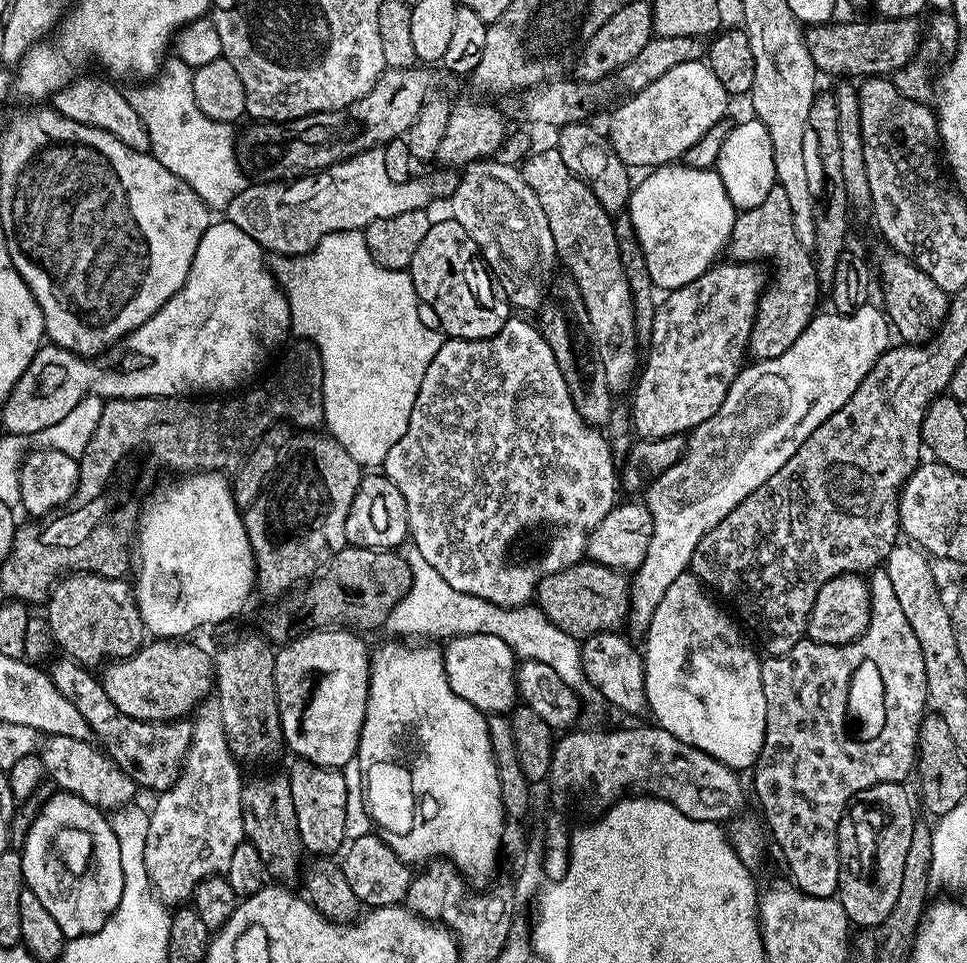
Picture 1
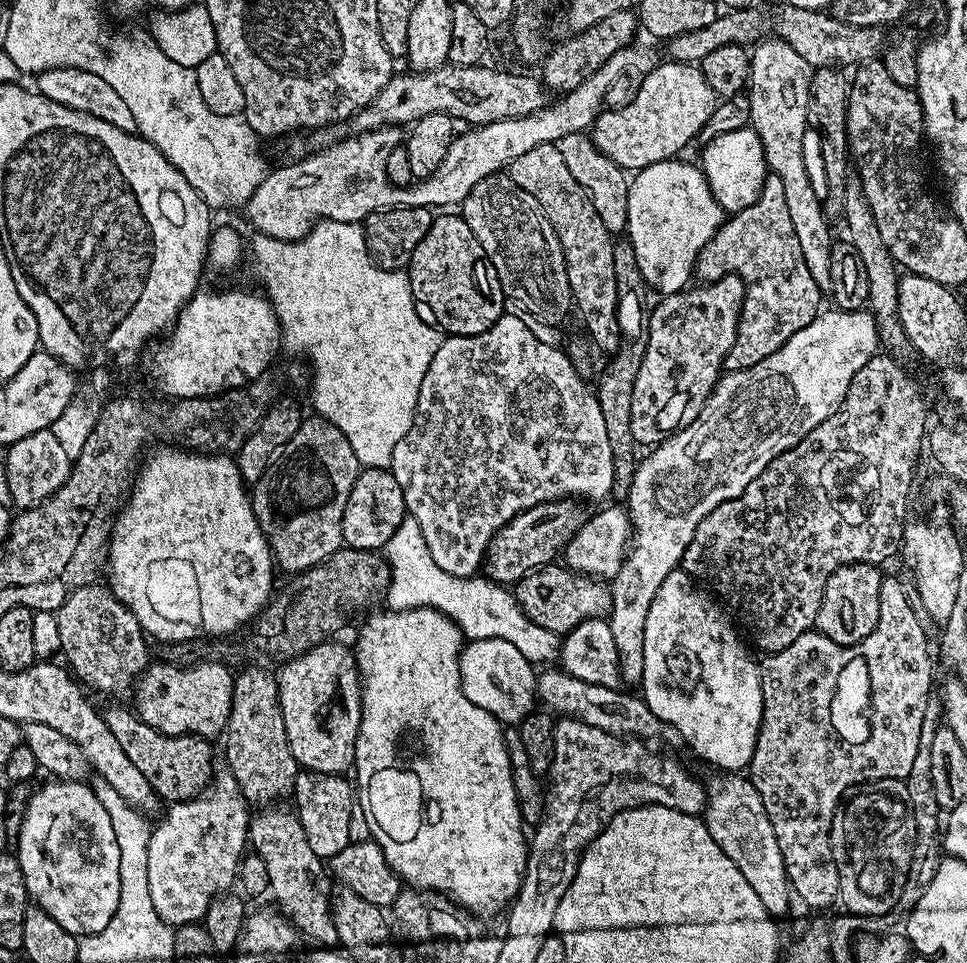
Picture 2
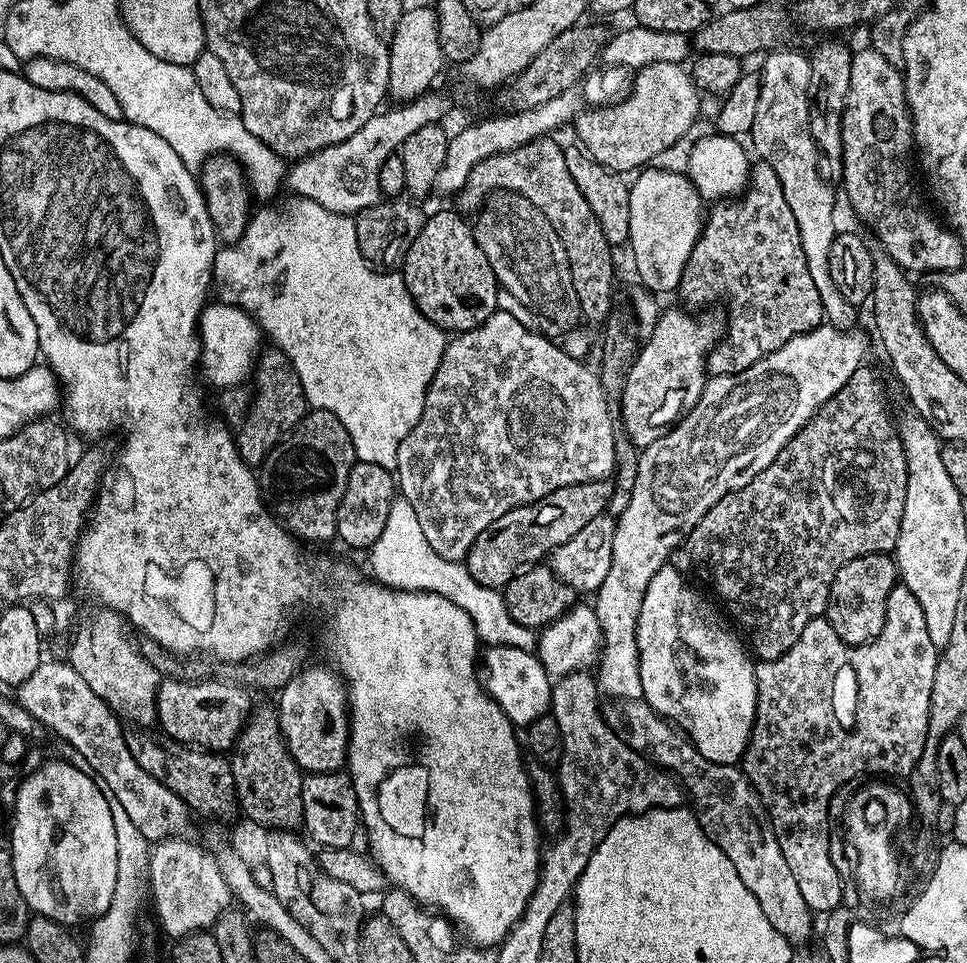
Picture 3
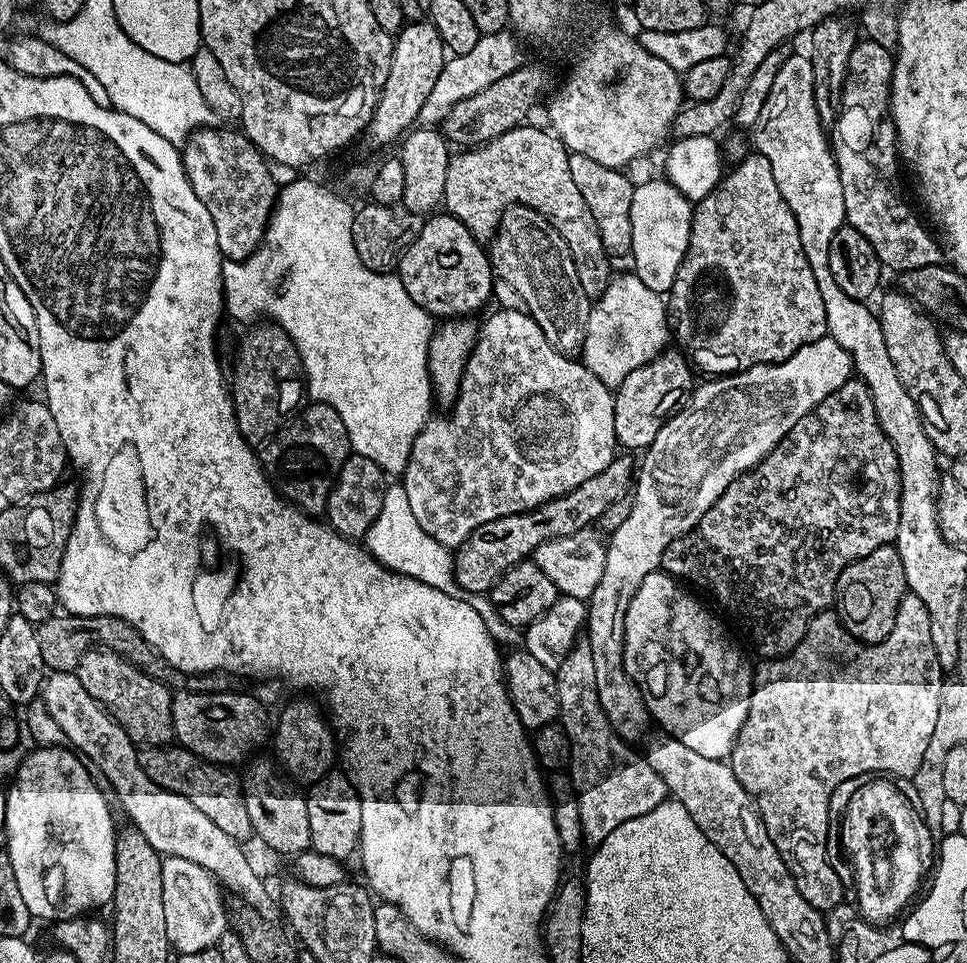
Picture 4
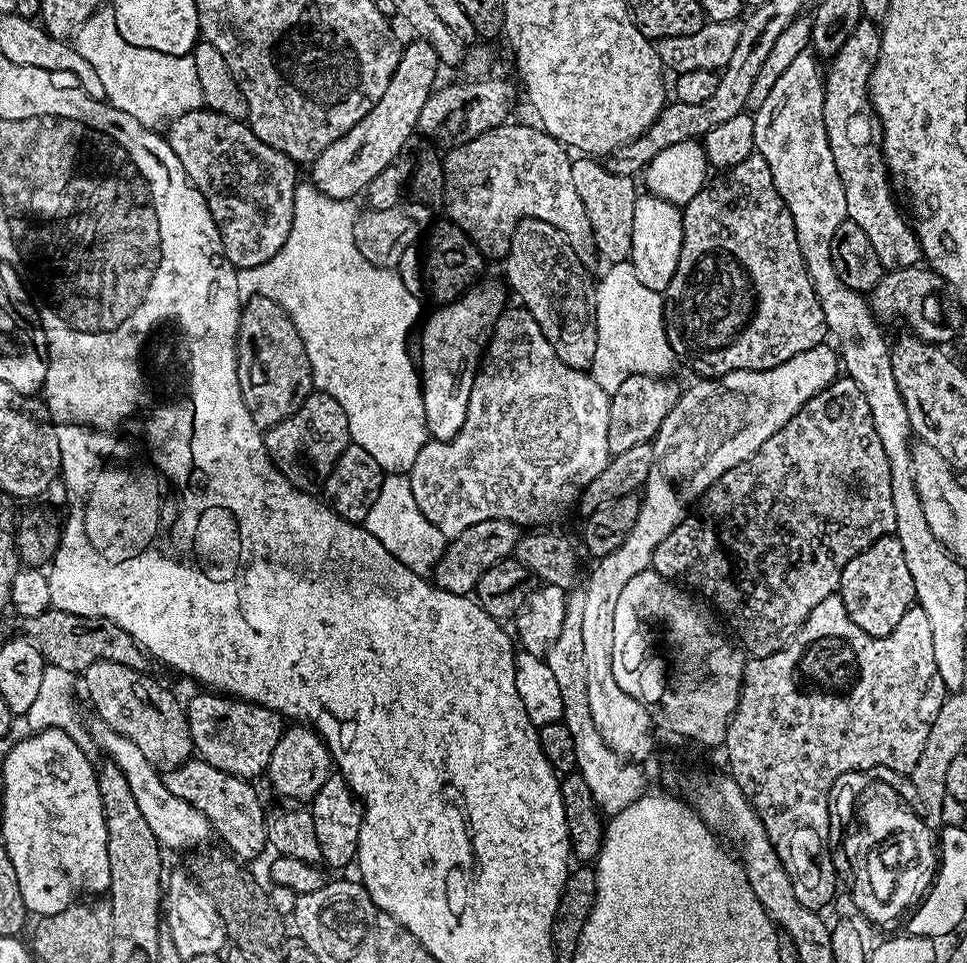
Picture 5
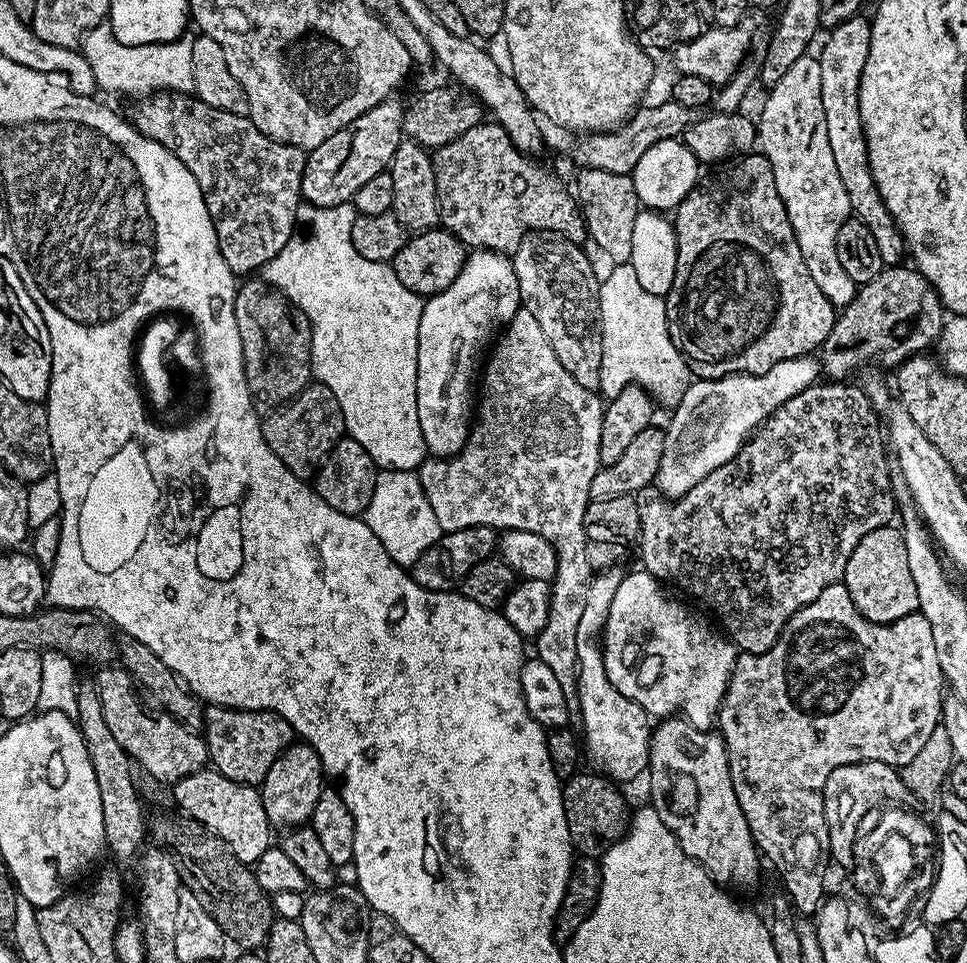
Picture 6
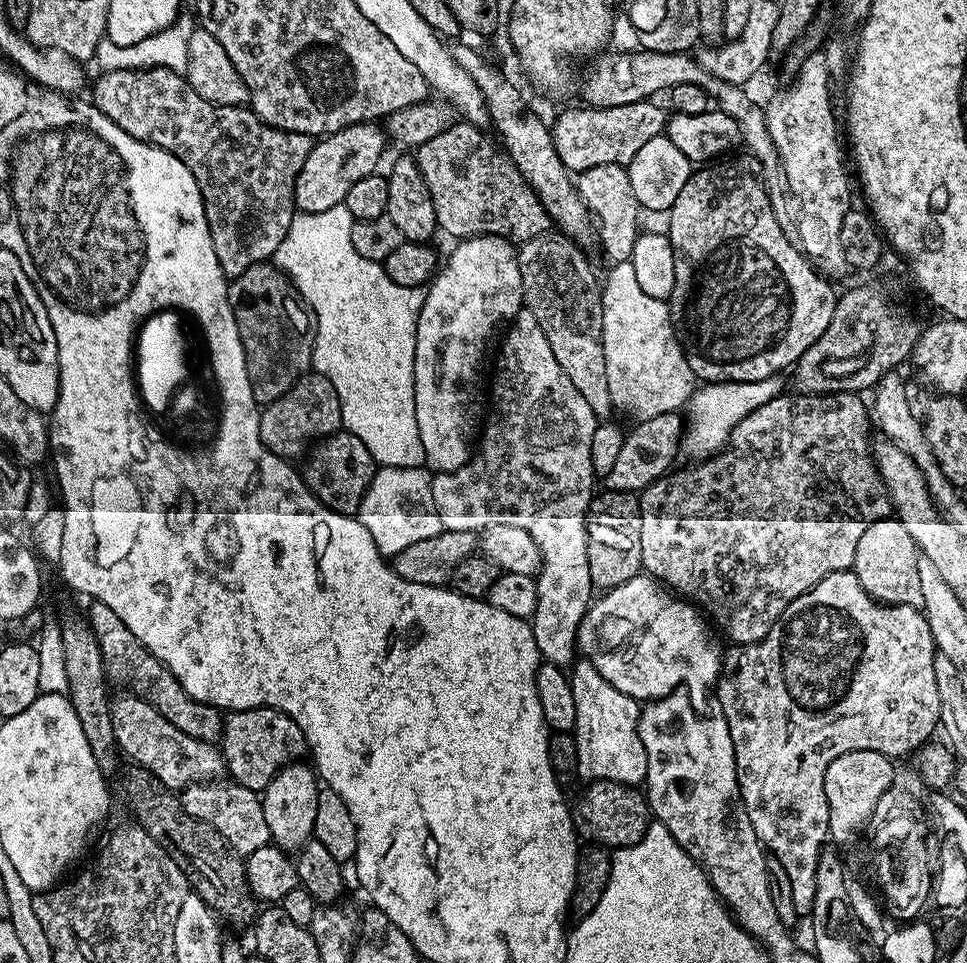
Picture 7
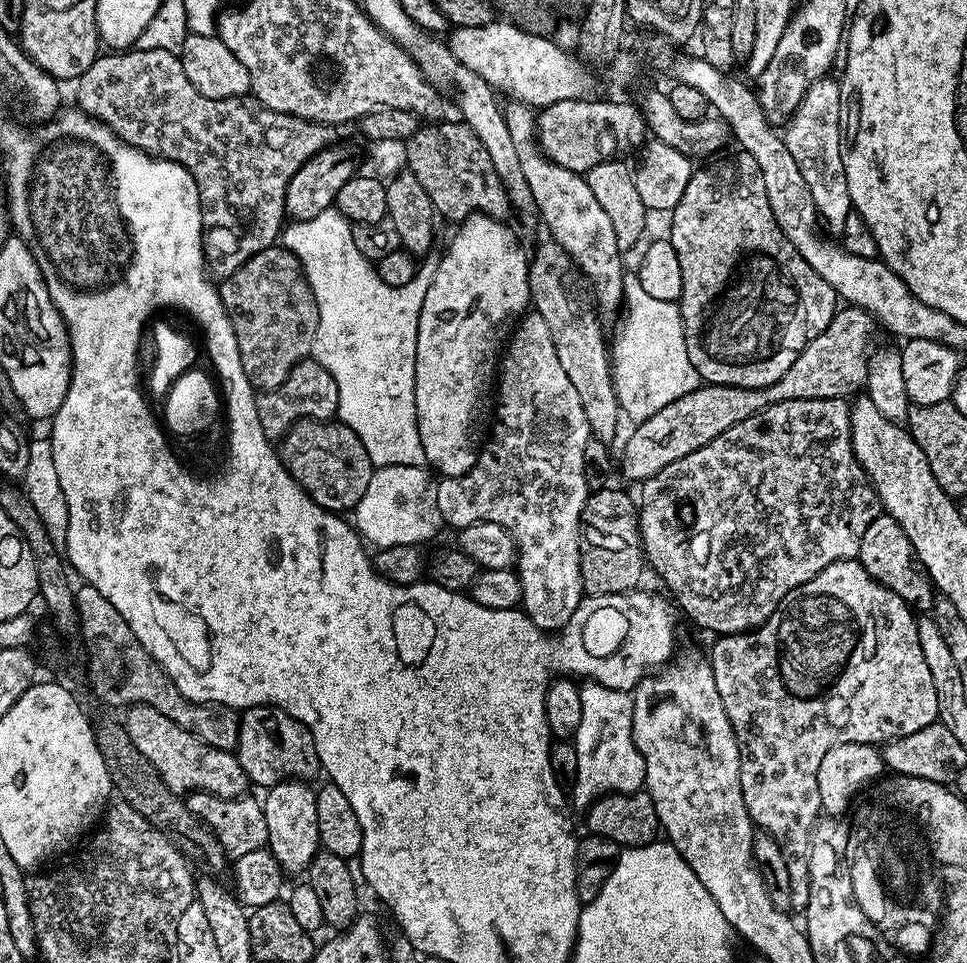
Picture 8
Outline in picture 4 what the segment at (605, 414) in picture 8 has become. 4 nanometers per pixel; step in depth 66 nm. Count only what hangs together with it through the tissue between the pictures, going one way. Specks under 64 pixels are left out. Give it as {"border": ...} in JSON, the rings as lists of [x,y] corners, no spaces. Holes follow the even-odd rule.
{"border":[[[511,204],[500,216],[500,225],[490,241],[490,259],[493,273],[520,295],[519,303],[532,320],[538,322],[548,341],[559,352],[579,353],[584,347],[590,297],[578,286],[576,263],[550,221],[533,208]]]}

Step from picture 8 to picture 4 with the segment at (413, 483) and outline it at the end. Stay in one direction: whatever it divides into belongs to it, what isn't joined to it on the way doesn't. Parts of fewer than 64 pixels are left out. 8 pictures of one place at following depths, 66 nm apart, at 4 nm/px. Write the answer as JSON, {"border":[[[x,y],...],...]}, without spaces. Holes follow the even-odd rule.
{"border":[[[389,483],[385,487],[382,510],[378,510],[374,526],[370,526],[366,547],[379,564],[392,572],[401,572],[404,576],[414,578],[418,582],[426,582],[426,586],[434,586],[443,592],[457,591],[456,580],[452,576],[453,553],[442,547],[434,538],[430,538],[430,534],[422,530],[422,526],[418,526],[418,518],[414,518],[414,510],[410,510],[403,483]]]}

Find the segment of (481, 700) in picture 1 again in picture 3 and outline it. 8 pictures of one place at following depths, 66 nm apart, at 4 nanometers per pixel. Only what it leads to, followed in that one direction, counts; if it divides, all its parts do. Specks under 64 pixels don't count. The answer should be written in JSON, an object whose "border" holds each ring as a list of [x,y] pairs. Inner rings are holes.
{"border":[[[494,644],[485,652],[488,653],[482,656],[482,683],[513,726],[527,726],[549,715],[554,680],[542,666],[535,651],[518,650],[512,644]]]}

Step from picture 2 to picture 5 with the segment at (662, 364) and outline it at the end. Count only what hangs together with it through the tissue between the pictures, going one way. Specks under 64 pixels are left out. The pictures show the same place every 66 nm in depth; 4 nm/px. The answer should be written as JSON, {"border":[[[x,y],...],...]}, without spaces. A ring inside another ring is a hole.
{"border":[[[631,376],[610,394],[610,424],[606,426],[606,442],[612,456],[655,440],[666,414],[670,414],[680,398],[681,389],[676,388],[674,381],[662,376]]]}

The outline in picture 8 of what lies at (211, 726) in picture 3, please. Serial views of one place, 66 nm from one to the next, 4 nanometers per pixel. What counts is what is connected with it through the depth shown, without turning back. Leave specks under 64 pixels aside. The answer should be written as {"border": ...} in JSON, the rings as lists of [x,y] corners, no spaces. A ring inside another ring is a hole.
{"border":[[[259,704],[257,708],[245,708],[240,712],[240,729],[234,754],[238,758],[242,770],[246,770],[249,781],[255,787],[257,784],[260,790],[272,788],[284,780],[312,782],[315,781],[315,776],[319,777],[322,772],[318,750],[314,746],[314,738],[310,734],[310,730],[281,708],[274,708],[267,704]]]}

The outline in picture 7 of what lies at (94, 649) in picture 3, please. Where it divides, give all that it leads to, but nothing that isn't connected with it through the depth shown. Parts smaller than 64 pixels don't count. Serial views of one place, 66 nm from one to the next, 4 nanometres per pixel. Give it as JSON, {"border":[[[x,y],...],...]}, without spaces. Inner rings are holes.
{"border":[[[120,694],[112,700],[112,721],[114,722],[114,738],[116,747],[120,749],[125,757],[128,756],[139,767],[150,770],[158,782],[162,782],[166,787],[173,790],[183,790],[192,784],[207,784],[215,781],[219,772],[225,771],[224,757],[221,749],[216,744],[207,744],[198,738],[190,738],[190,734],[182,734],[174,722],[166,722],[158,710],[150,702],[146,702],[140,696],[131,694]]]}

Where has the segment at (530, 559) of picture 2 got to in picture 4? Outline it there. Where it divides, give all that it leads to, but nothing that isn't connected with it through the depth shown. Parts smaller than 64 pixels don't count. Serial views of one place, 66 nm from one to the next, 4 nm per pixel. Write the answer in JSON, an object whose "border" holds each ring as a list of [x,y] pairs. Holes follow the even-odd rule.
{"border":[[[613,455],[602,474],[586,478],[586,482],[574,486],[574,490],[570,490],[565,496],[555,496],[540,507],[533,508],[531,512],[519,512],[482,522],[482,526],[475,528],[460,543],[460,547],[455,549],[452,576],[456,580],[457,589],[468,594],[488,594],[501,576],[520,561],[529,559],[542,542],[550,542],[550,538],[574,534],[578,530],[595,525],[600,516],[606,514],[606,506],[629,495],[633,487],[634,460],[632,464],[628,456],[631,455]]]}

